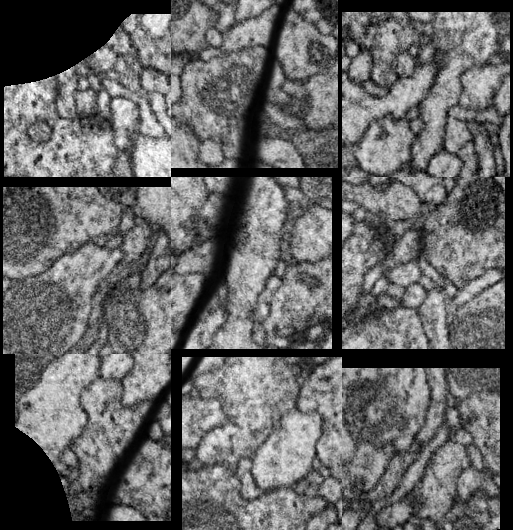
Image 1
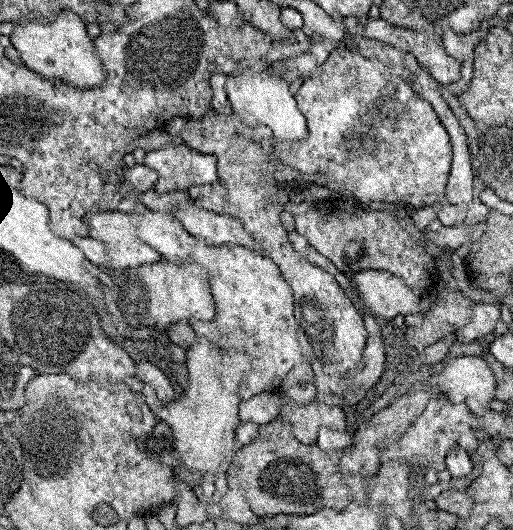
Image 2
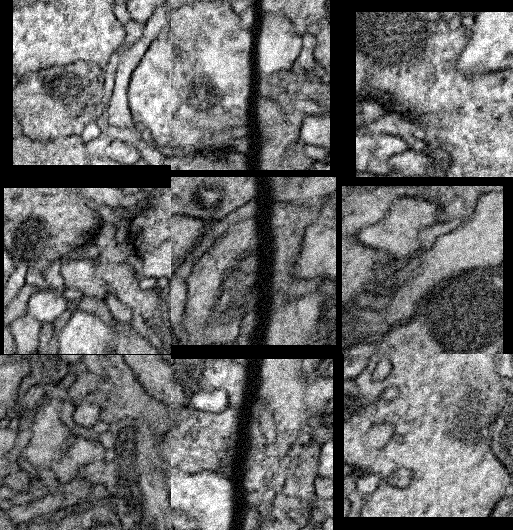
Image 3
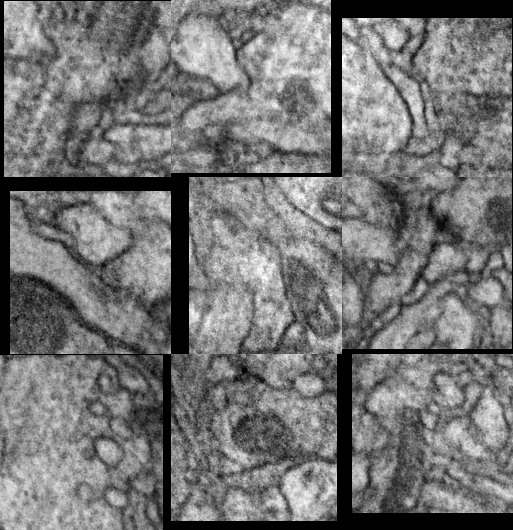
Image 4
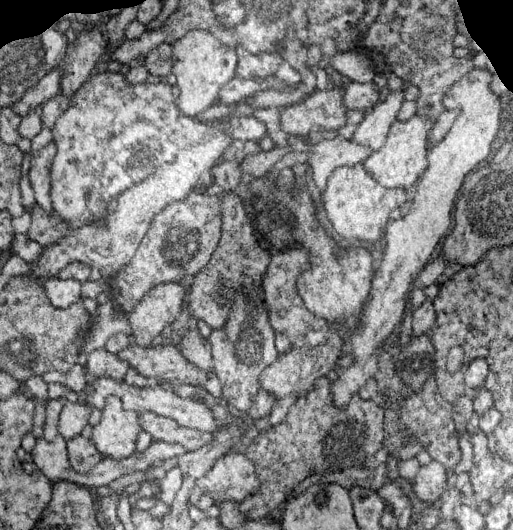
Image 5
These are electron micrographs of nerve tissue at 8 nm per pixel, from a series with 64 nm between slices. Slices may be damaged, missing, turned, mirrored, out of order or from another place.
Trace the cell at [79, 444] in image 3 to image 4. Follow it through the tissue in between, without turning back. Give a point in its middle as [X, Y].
[460, 432]

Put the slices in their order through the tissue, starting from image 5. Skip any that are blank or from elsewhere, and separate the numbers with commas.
5, 4, 3, 2, 1

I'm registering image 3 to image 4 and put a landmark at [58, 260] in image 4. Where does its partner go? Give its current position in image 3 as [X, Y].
[441, 255]

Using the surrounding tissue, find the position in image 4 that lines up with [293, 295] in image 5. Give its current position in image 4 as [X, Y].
[259, 294]

